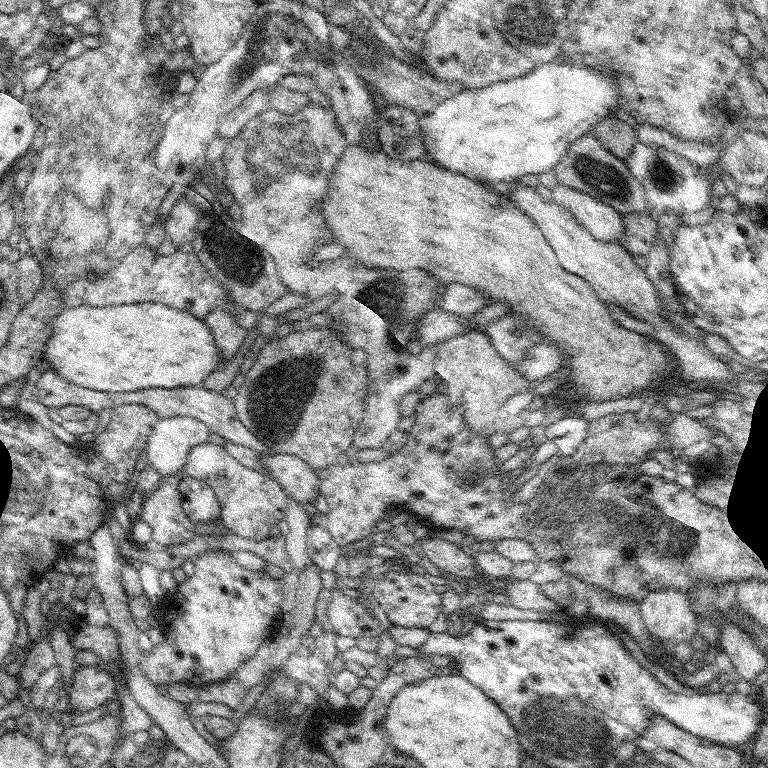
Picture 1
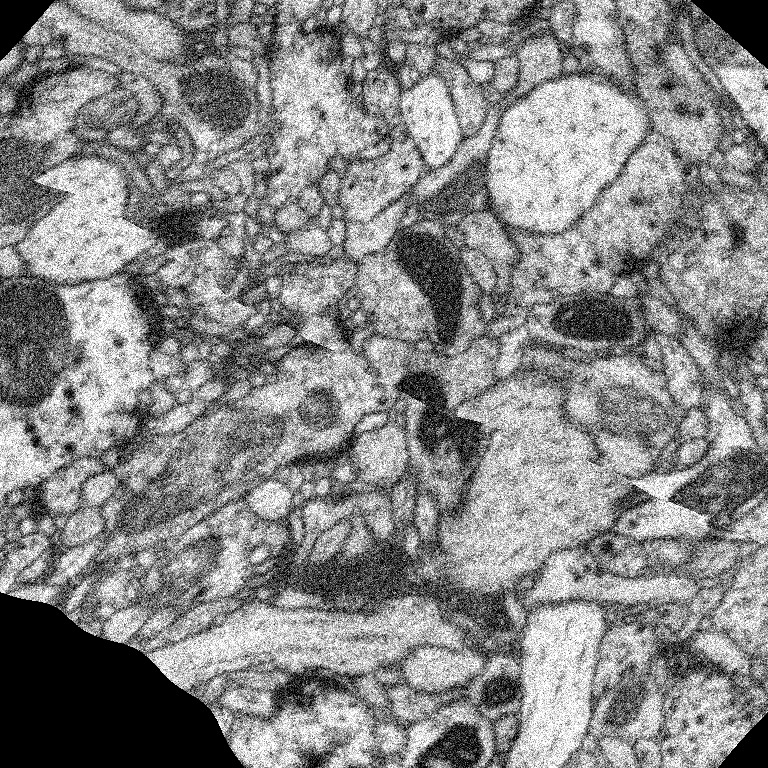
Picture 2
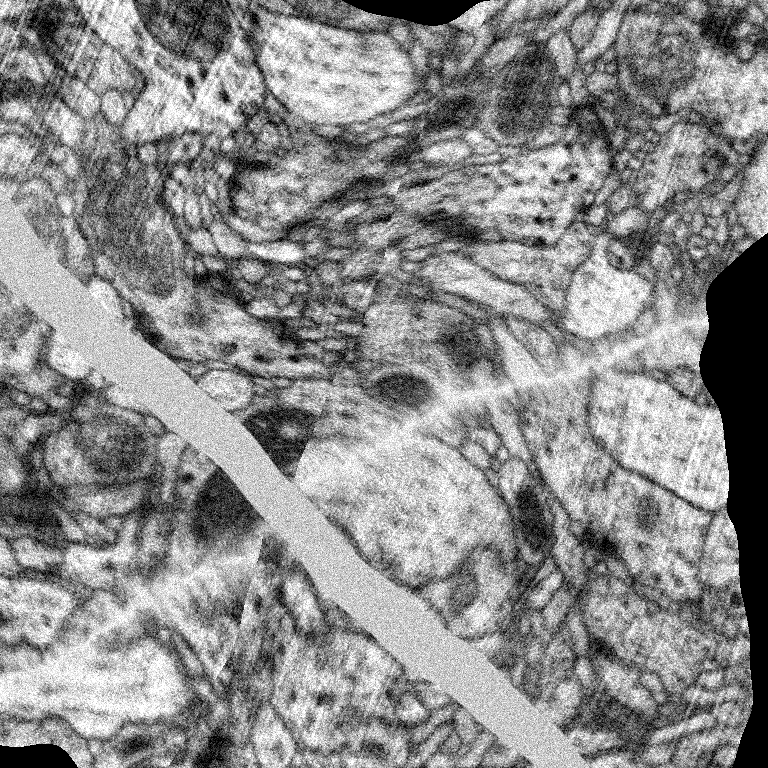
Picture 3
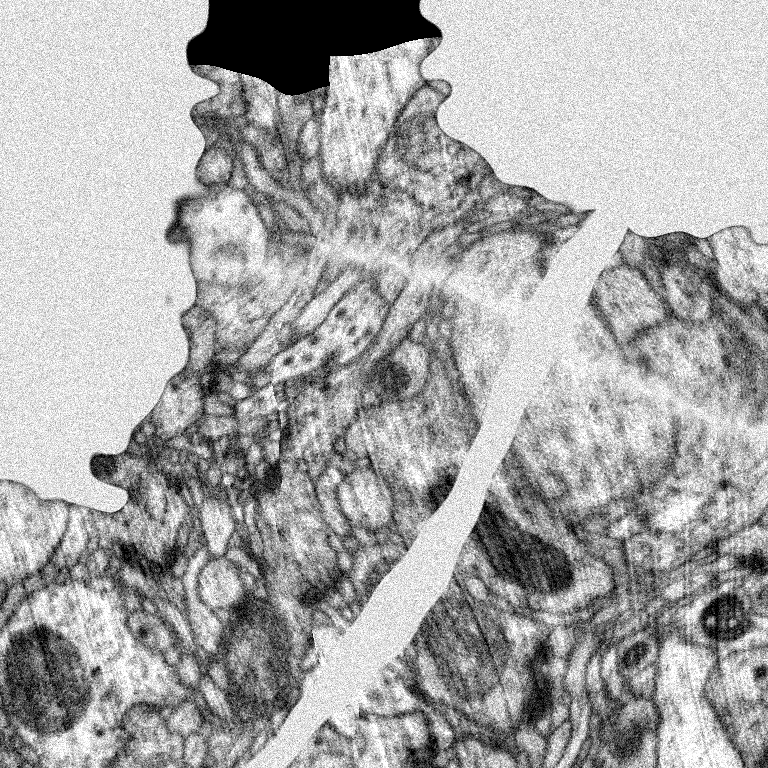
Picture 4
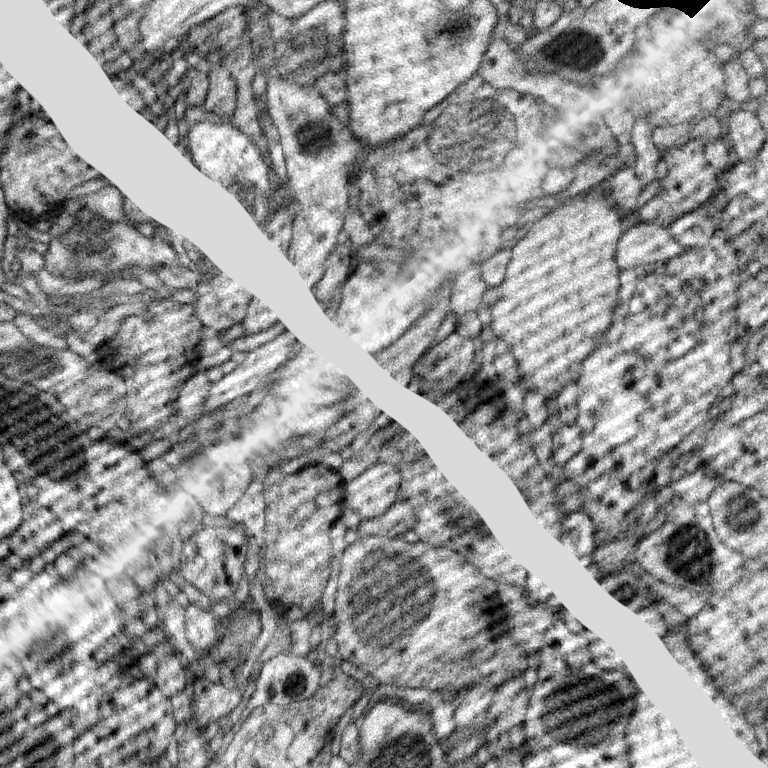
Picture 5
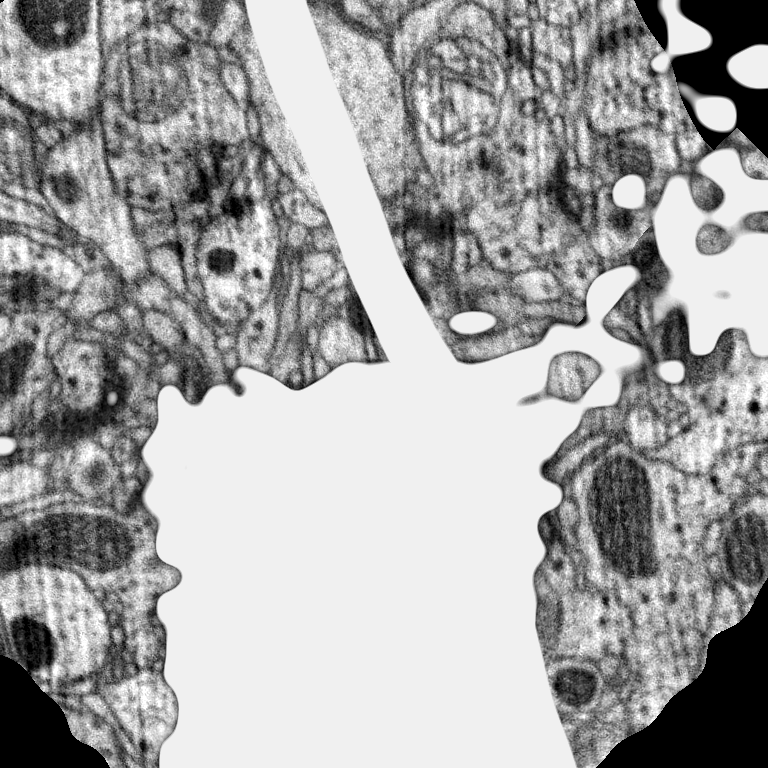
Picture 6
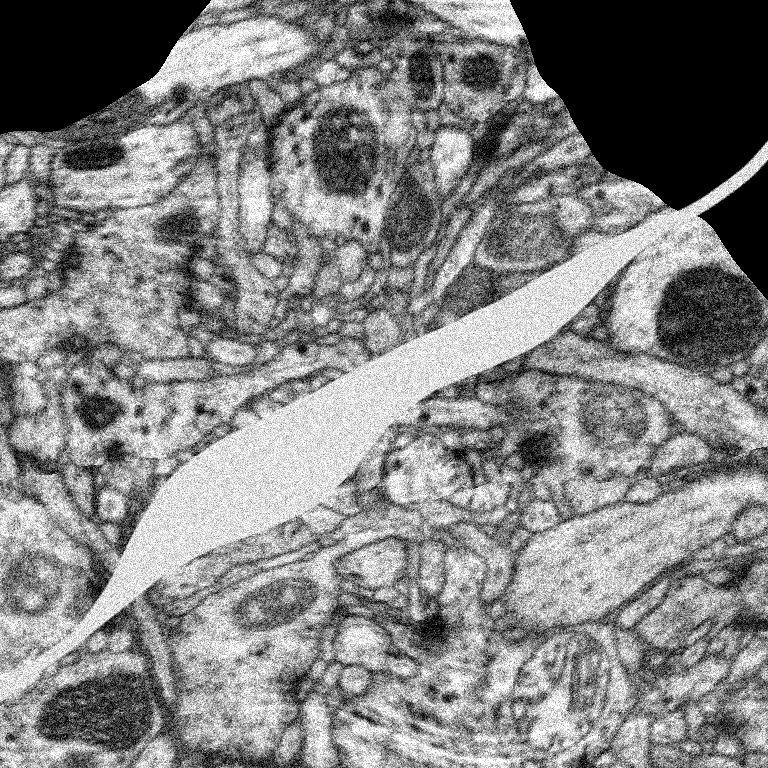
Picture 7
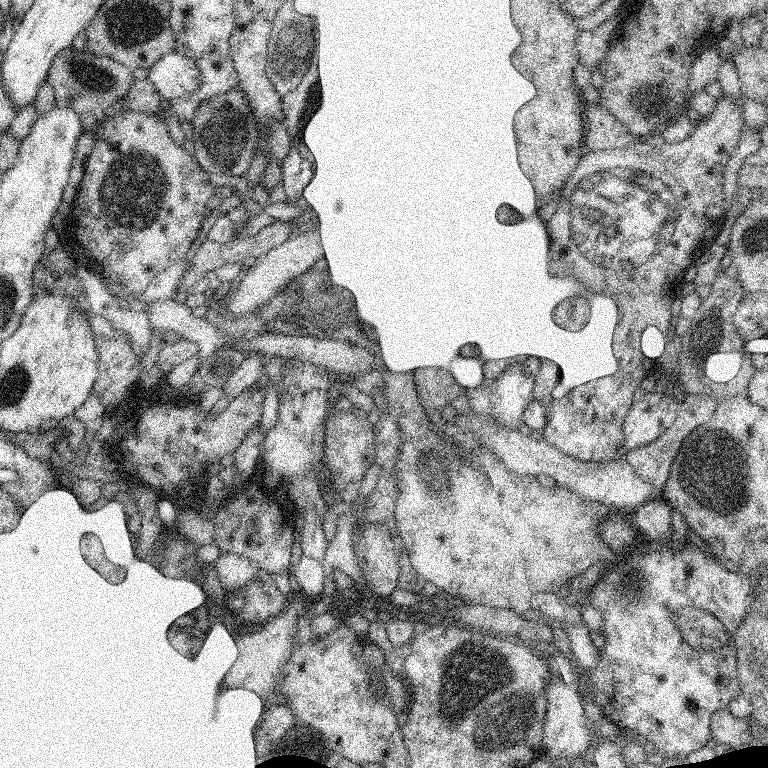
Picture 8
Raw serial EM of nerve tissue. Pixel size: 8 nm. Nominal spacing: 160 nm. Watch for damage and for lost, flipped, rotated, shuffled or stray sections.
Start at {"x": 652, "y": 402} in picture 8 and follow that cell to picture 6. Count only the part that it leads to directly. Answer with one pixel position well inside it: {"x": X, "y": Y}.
{"x": 626, "y": 222}

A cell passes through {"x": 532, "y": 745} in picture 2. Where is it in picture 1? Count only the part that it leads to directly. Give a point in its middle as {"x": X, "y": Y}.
{"x": 489, "y": 134}

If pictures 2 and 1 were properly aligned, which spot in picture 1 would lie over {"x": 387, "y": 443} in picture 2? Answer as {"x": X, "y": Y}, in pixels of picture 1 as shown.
{"x": 446, "y": 365}

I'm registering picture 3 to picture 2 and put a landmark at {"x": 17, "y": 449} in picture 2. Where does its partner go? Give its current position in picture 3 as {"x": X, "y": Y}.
{"x": 104, "y": 7}

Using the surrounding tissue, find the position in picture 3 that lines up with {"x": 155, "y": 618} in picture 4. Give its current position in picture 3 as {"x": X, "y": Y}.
{"x": 200, "y": 147}

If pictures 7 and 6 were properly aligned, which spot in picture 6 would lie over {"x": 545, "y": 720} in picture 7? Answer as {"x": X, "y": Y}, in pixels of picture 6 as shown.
{"x": 478, "y": 106}

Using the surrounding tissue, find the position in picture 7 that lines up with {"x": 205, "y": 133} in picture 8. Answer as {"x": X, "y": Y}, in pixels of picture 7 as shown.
{"x": 410, "y": 195}

